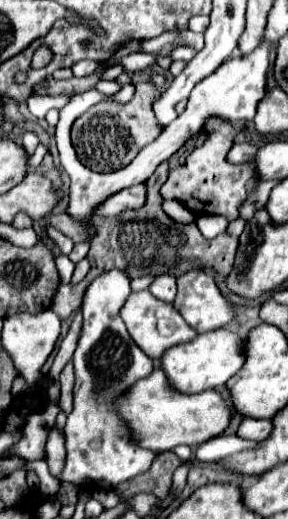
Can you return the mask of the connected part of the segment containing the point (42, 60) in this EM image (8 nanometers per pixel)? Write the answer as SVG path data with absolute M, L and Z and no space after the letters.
M41 45L33 55L31 66L36 69L44 67L49 63L51 57L51 50L46 45Z

